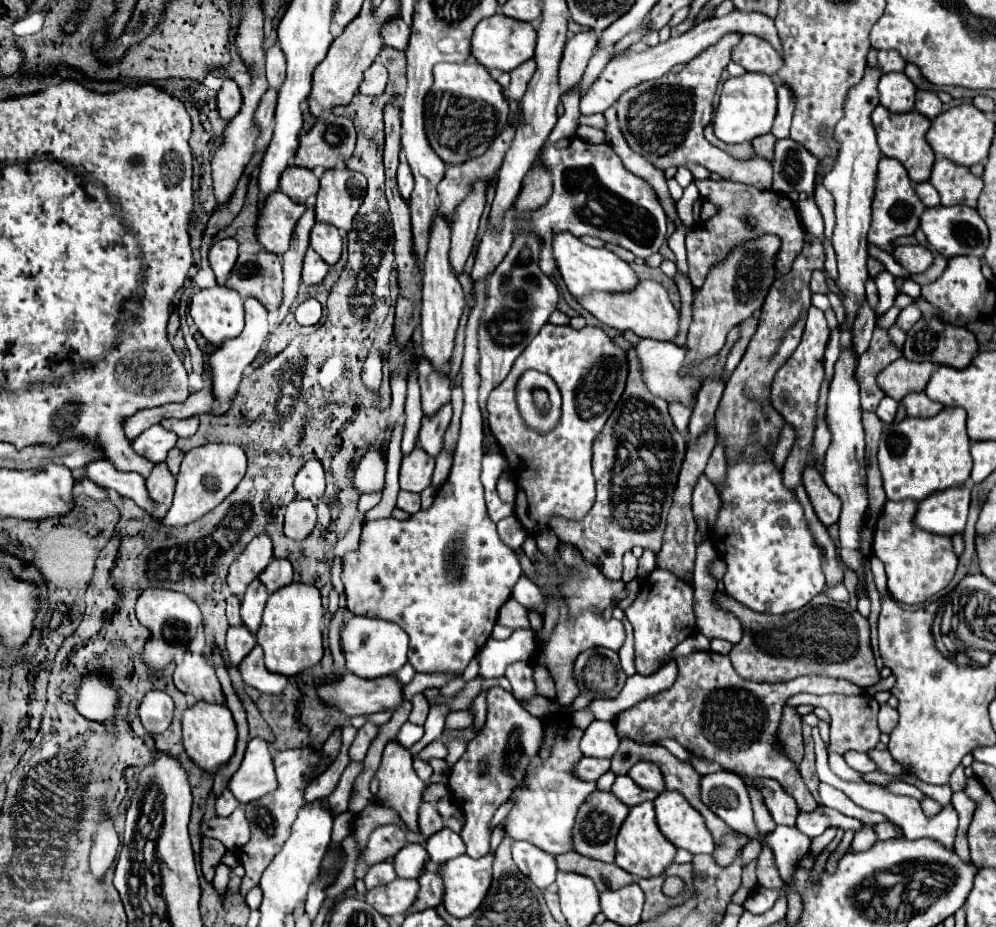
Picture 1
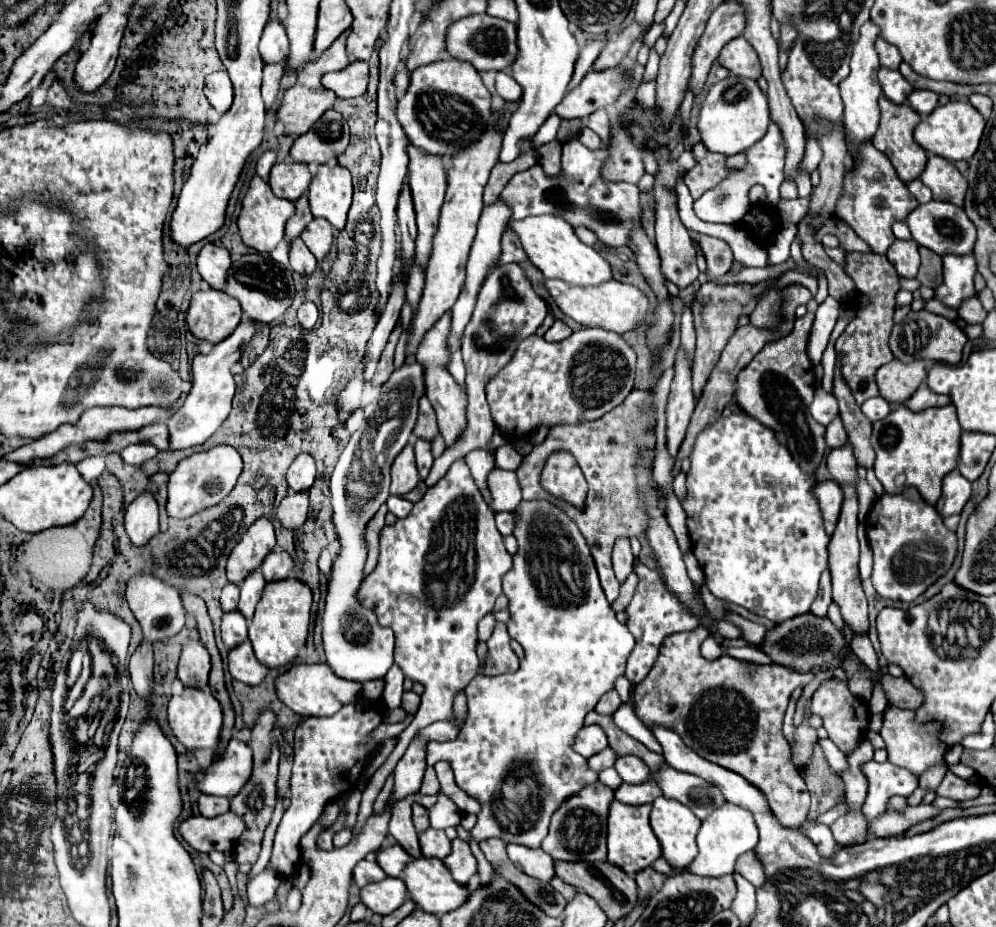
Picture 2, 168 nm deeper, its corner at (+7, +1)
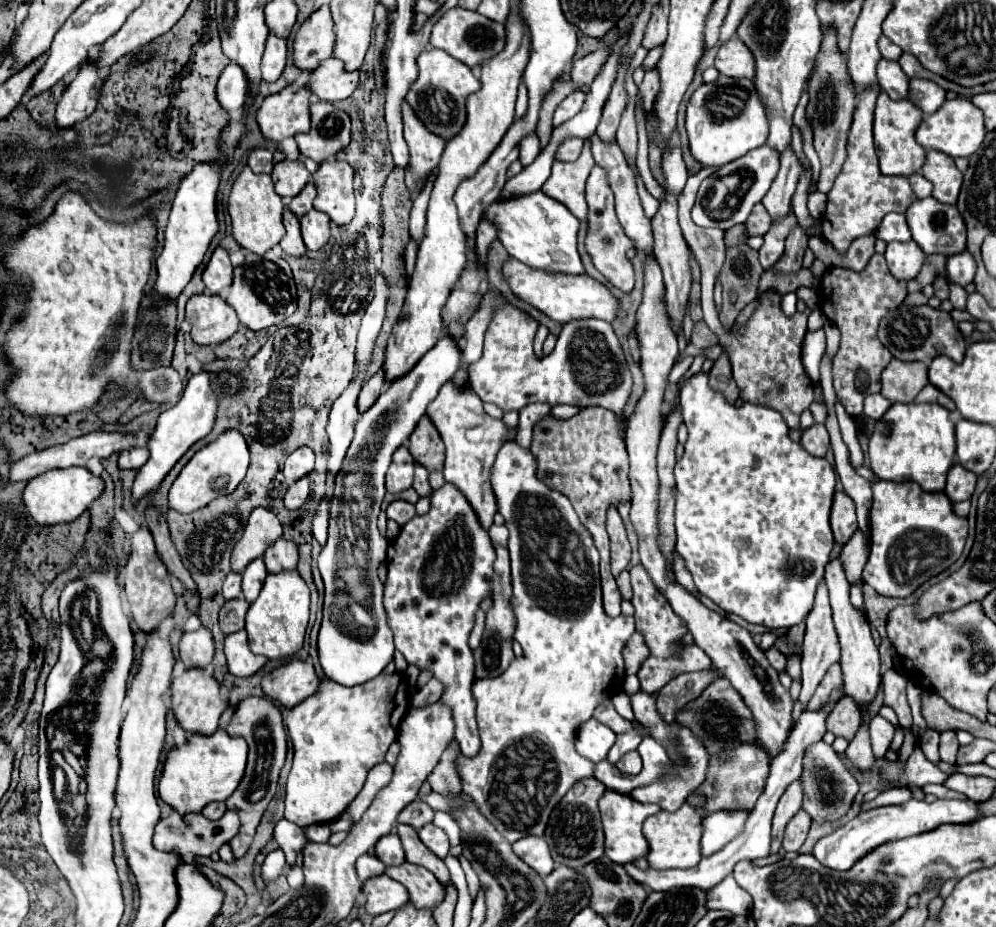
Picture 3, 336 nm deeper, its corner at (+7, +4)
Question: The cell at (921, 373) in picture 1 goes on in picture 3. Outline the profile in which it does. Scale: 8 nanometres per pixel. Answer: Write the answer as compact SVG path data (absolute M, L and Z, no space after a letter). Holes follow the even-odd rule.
M892 359L882 371L882 395L892 403L912 403L928 383L928 367L924 363L906 363Z

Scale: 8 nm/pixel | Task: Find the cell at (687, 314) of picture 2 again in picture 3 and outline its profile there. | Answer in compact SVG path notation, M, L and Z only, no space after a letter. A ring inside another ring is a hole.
M698 373L692 379L686 381L686 385L680 391L680 405L682 405L682 419L688 427L688 441L684 445L684 455L678 459L674 467L674 477L676 477L676 535L678 535L678 545L676 551L684 559L686 569L690 571L696 589L712 599L718 607L722 607L728 613L740 615L752 625L764 625L768 629L788 629L798 625L808 611L812 609L814 603L814 593L824 577L824 567L828 563L830 551L834 547L834 537L830 529L830 509L832 509L832 499L836 491L836 475L832 465L826 459L812 457L806 449L802 449L800 443L794 443L788 437L788 425L784 423L782 415L766 405L758 403L738 403L738 407L730 401L720 391L714 391L708 385L708 375Z

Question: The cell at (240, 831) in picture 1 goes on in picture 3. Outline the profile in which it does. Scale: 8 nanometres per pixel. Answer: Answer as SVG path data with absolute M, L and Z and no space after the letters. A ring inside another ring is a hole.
M172 811L166 819L160 819L156 825L156 835L154 835L154 847L158 851L166 853L178 853L182 859L188 857L210 857L216 853L224 843L228 843L240 827L240 819L236 811L228 811L222 821L210 821L204 815L198 817L178 817L176 811Z

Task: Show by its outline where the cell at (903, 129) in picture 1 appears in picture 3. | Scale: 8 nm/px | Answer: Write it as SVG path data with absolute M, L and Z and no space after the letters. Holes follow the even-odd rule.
M880 91L878 101L876 101L876 111L874 111L874 143L876 143L876 153L880 161L880 171L884 175L912 175L918 173L924 165L926 149L916 143L916 127L922 121L922 111L908 99L902 101L892 101L884 91Z

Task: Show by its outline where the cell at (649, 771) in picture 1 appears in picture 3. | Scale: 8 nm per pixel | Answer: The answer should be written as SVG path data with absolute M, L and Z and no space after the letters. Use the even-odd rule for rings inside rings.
M630 751L616 763L616 767L626 775L638 775L642 771L642 759L640 759L638 751Z

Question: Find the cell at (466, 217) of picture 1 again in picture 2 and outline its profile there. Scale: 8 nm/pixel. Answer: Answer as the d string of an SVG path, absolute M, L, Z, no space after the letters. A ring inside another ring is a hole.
M494 118L488 124L488 130L482 134L482 140L478 140L478 144L474 144L474 148L466 148L466 152L462 152L462 156L454 156L454 164L448 170L448 190L446 190L442 212L440 212L440 224L438 224L438 232L434 236L434 248L432 248L432 256L430 256L430 262L426 268L426 286L424 286L424 294L422 294L418 312L414 316L414 332L408 340L406 354L416 352L426 330L430 330L430 326L446 310L450 310L454 306L458 294L462 292L470 244L476 236L476 224L478 224L480 212L484 208L482 192L488 182L490 170L498 162L500 142L502 142L502 136L496 132L496 118Z

